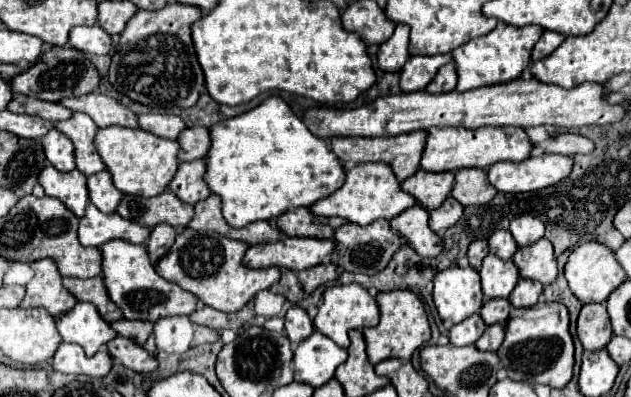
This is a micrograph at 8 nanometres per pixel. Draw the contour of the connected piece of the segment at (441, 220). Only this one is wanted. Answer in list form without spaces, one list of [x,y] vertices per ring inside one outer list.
[[[448,196],[440,208],[430,212],[430,230],[440,234],[446,228],[454,226],[462,214],[464,214],[464,208],[452,196]]]

